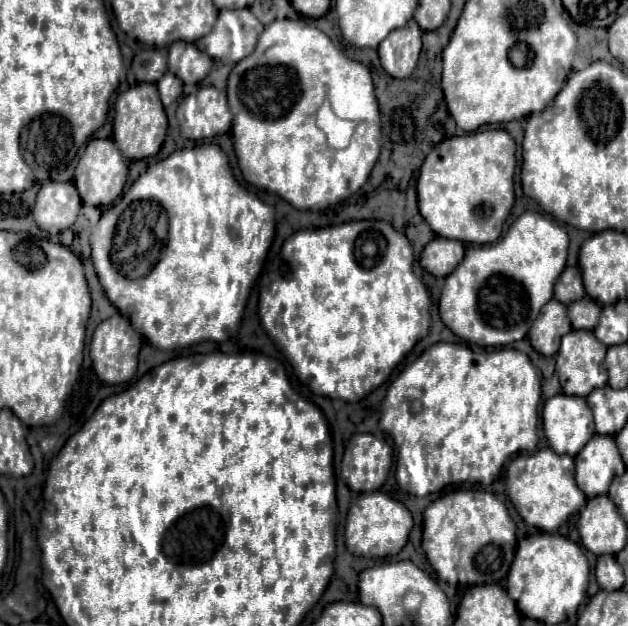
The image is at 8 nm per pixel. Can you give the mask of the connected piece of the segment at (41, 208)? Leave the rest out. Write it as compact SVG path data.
M48 181L40 187L36 205L32 209L36 225L50 233L58 235L60 231L68 229L80 211L80 195L76 193L74 183L56 183Z

